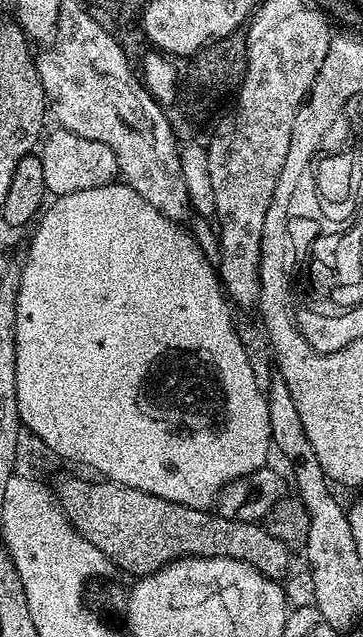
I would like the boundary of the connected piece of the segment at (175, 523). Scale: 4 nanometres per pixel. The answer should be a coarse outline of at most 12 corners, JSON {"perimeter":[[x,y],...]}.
{"perimeter":[[64,475],[68,524],[132,577],[189,555],[283,580],[260,523]]}

